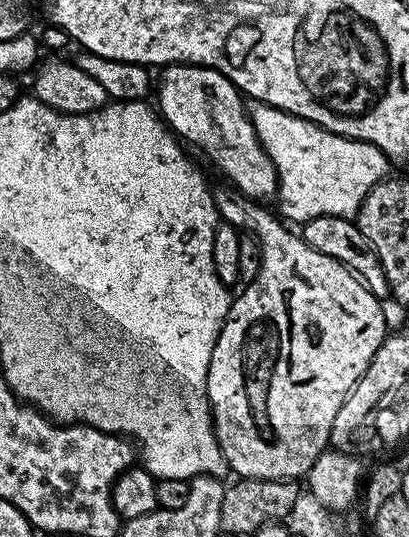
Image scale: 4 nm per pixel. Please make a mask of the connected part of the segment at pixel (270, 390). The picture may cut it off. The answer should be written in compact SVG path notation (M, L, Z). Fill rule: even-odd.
M215 188L213 195L218 215L226 223L231 224L234 228L252 232L259 239L259 245L263 247L263 261L261 270L255 280L246 285L247 288L240 296L236 295L231 301L231 308L227 312L227 321L223 324L221 334L215 343L213 358L209 362L209 374L207 375L207 397L211 403L211 421L215 423L215 437L219 443L219 449L223 451L223 457L227 460L228 469L239 478L249 480L289 480L292 478L306 477L307 471L317 462L317 458L328 447L331 438L331 427L333 418L337 418L337 410L341 410L341 402L357 386L361 374L373 362L373 354L377 354L379 347L383 345L384 340L389 335L387 329L387 316L383 313L384 305L375 295L367 289L362 280L347 269L344 264L336 264L325 254L313 250L303 240L302 235L290 232L288 225L284 223L278 215L266 212L262 203L246 198L241 198L238 191L227 188ZM303 308L335 308L335 312L303 312Z

